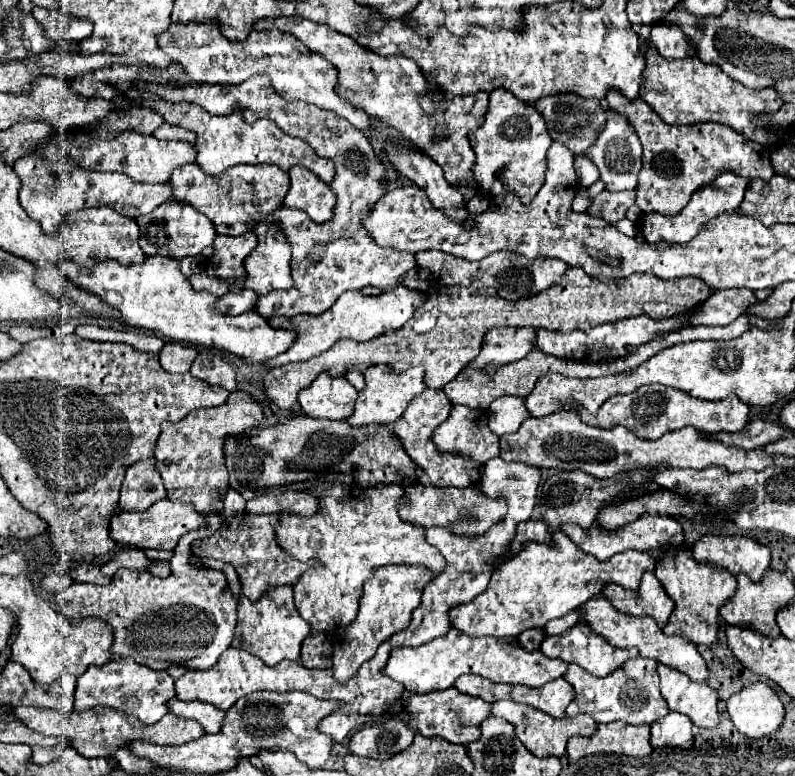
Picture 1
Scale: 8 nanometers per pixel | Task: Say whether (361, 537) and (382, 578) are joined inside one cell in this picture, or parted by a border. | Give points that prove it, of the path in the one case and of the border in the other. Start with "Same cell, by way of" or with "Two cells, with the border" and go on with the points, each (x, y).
Two cells, with the border (335, 638), (342, 635), (345, 629), (357, 618), (364, 584), (373, 576), (375, 569), (389, 565), (414, 565), (426, 568), (434, 576)

